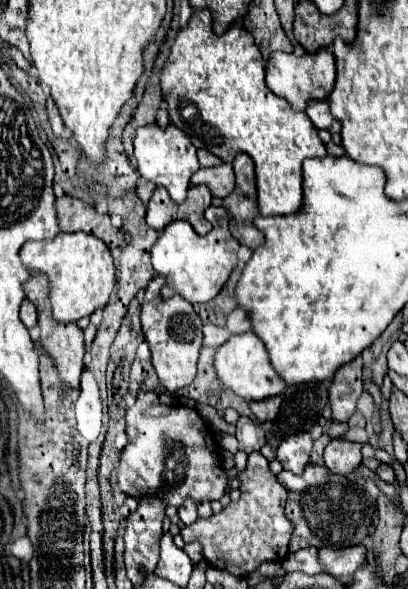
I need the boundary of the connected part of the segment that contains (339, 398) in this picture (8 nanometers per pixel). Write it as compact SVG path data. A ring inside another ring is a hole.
M361 355L353 359L353 363L347 363L335 373L335 379L329 387L329 403L333 409L335 421L347 421L357 407L357 399L363 391L363 361Z

